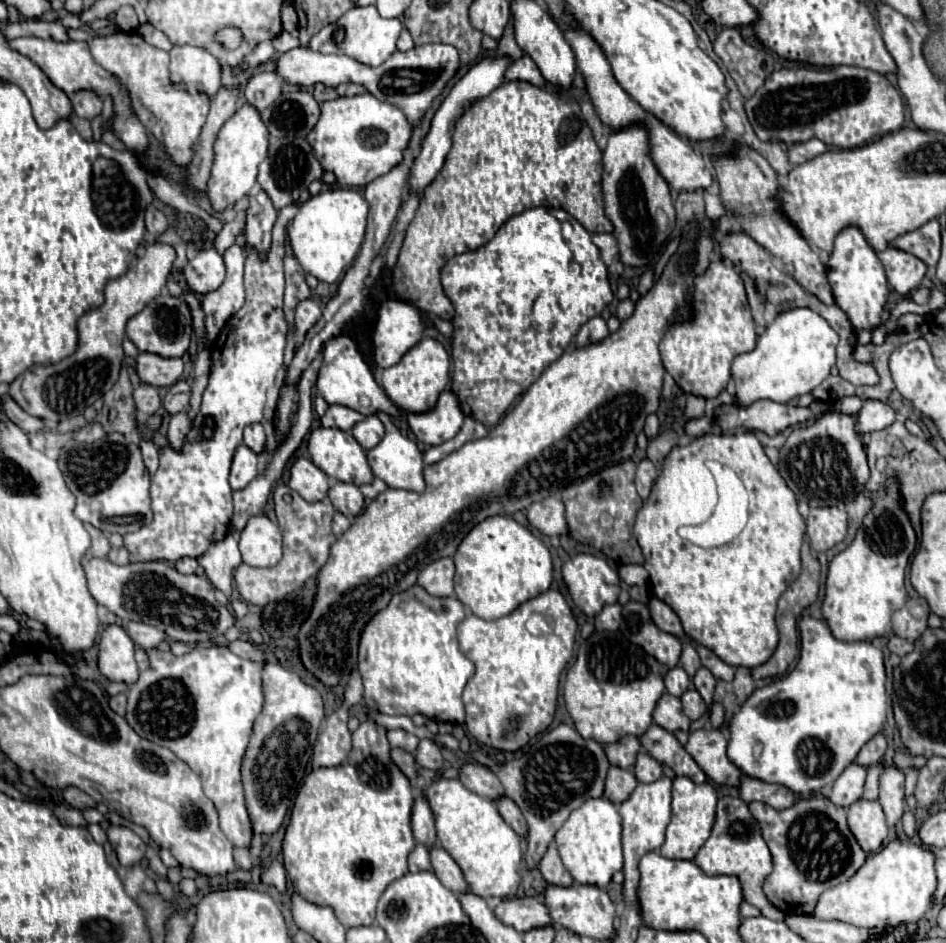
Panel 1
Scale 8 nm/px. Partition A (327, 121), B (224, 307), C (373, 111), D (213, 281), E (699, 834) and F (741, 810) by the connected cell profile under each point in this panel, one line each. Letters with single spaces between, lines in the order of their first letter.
A C
B
D
E
F

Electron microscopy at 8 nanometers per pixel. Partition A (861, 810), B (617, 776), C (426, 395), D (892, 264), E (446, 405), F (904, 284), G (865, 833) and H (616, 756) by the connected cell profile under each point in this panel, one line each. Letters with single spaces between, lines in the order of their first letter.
A G
B
C
D F
E
H

